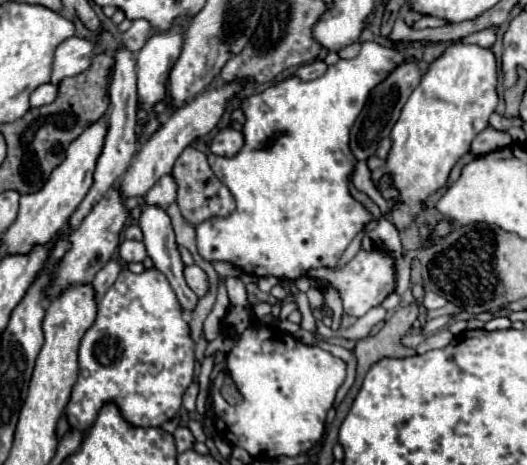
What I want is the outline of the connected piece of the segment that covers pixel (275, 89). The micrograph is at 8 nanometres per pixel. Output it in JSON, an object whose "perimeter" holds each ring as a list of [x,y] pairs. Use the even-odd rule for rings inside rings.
{"perimeter":[[[367,41],[357,57],[339,59],[317,79],[301,81],[297,75],[289,75],[275,81],[265,91],[245,97],[241,101],[245,113],[245,141],[241,151],[233,157],[207,155],[217,179],[233,193],[237,209],[227,219],[209,219],[195,227],[199,255],[209,263],[227,261],[247,275],[273,275],[277,279],[299,279],[311,269],[335,267],[353,237],[371,221],[371,213],[353,199],[349,191],[351,173],[357,165],[349,149],[349,129],[361,113],[371,89],[405,61],[405,53],[395,47]]]}

